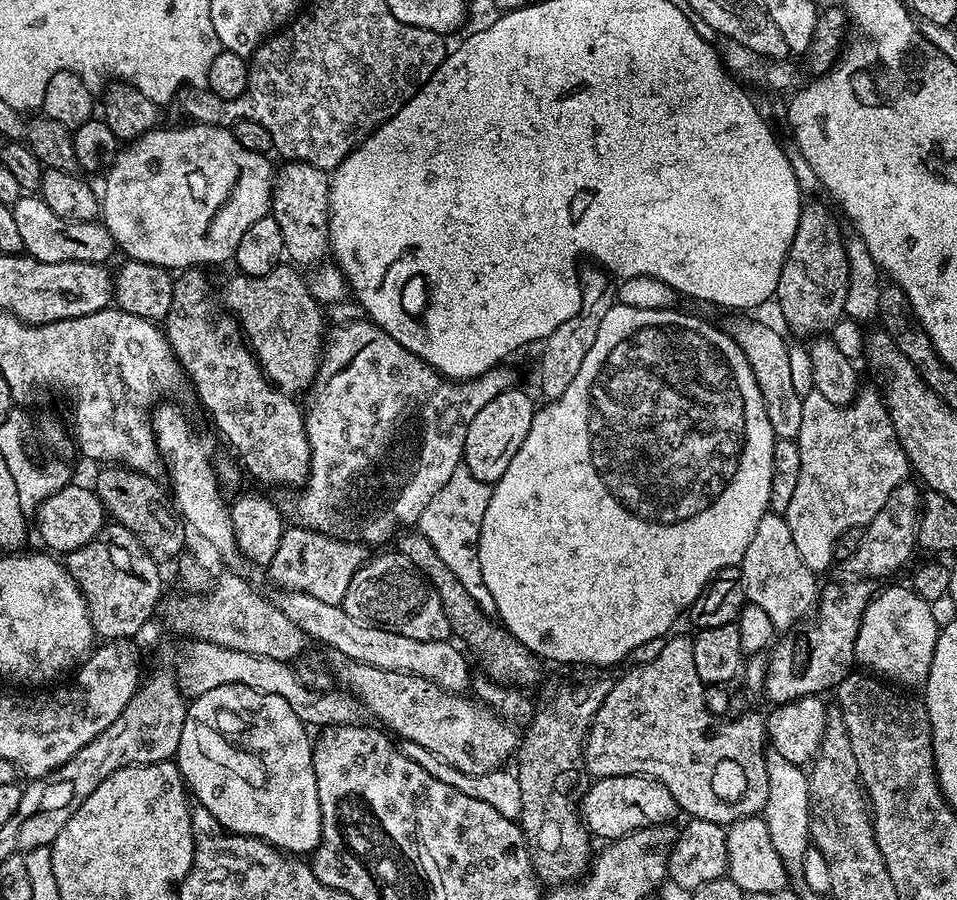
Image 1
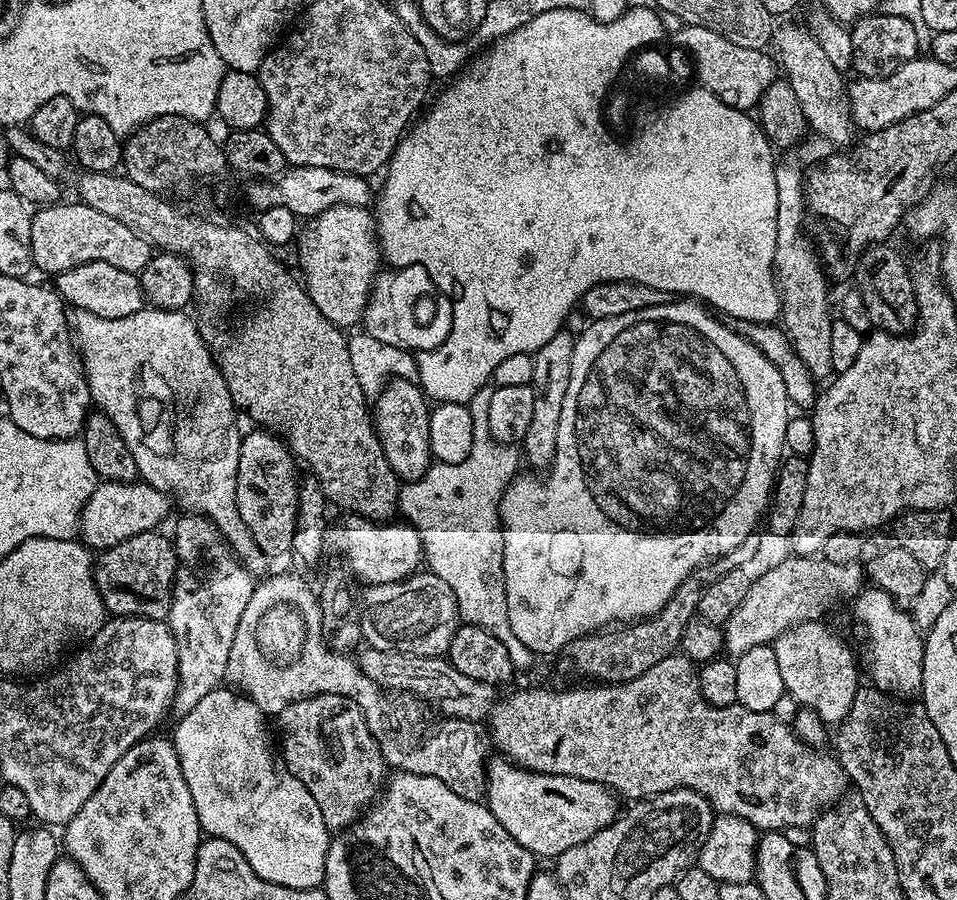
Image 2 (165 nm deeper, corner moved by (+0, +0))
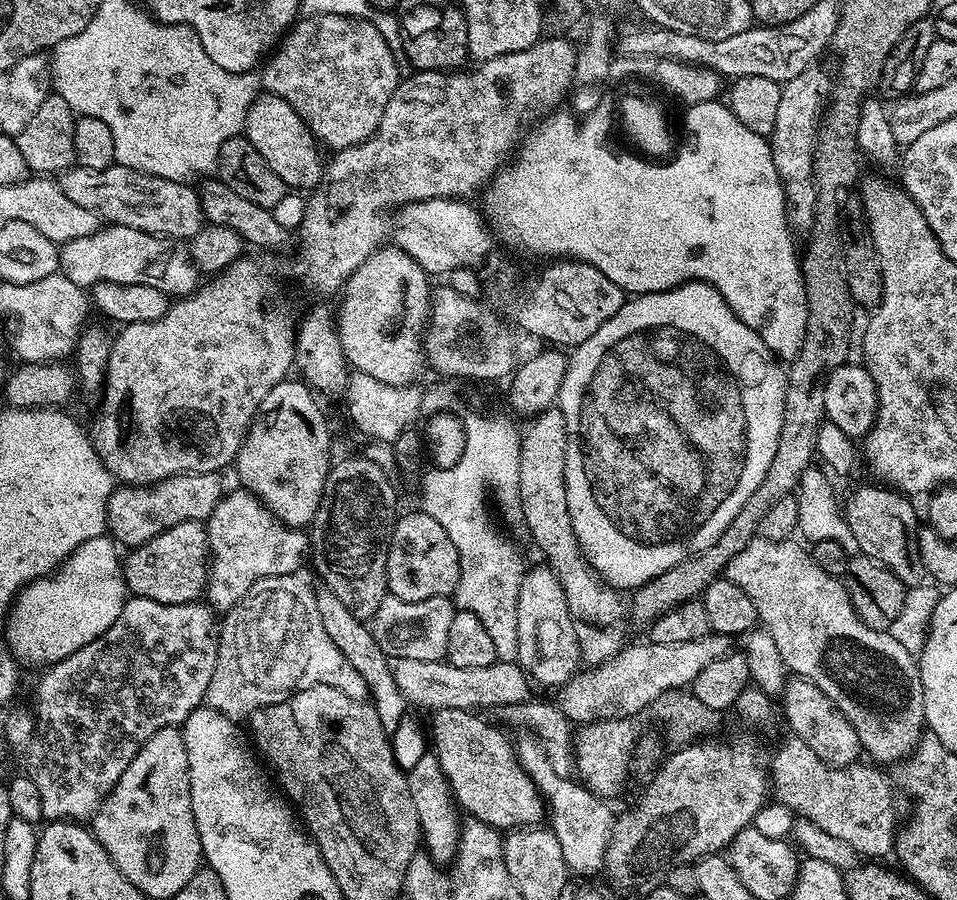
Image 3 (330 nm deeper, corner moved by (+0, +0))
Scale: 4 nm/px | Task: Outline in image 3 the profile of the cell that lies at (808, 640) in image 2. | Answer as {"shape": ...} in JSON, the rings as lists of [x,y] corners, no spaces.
{"shape":[[[799,678],[789,679],[784,686],[783,700],[784,716],[792,727],[791,735],[806,742],[806,746],[810,746],[810,750],[814,750],[814,754],[818,754],[822,762],[835,768],[846,768],[861,759],[860,739],[854,726],[850,726],[848,719],[836,709],[830,698],[826,698],[826,694],[822,694],[822,690],[818,690],[818,686],[814,686],[814,682]]]}

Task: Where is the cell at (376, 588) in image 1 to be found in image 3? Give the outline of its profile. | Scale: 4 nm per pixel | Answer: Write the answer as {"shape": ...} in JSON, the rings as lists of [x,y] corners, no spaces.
{"shape":[[[389,594],[372,615],[372,637],[389,658],[442,660],[448,655],[446,637],[450,635],[450,622],[454,622],[456,611],[453,601],[447,596],[426,598],[422,602],[402,602],[402,598]]]}

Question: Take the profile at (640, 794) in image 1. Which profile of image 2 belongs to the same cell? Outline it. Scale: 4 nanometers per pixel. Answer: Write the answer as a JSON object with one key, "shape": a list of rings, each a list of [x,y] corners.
{"shape":[[[489,759],[486,764],[488,809],[506,826],[506,834],[537,858],[561,856],[570,846],[594,838],[598,830],[610,826],[618,815],[617,797],[601,784],[582,778],[529,772],[526,768],[517,768],[510,760],[495,759]]]}

